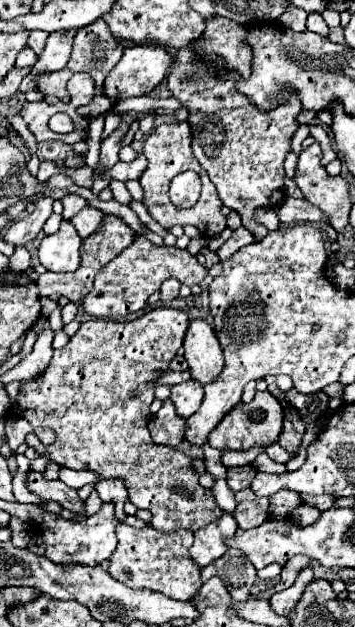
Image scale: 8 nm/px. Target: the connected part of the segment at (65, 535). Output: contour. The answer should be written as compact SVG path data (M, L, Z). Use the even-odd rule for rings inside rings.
M103 503L101 509L87 517L85 521L69 521L55 513L43 513L41 523L33 527L35 535L41 535L45 543L45 557L55 563L81 563L81 565L97 565L103 559L109 559L117 547L115 527L119 525L115 517L115 503Z

